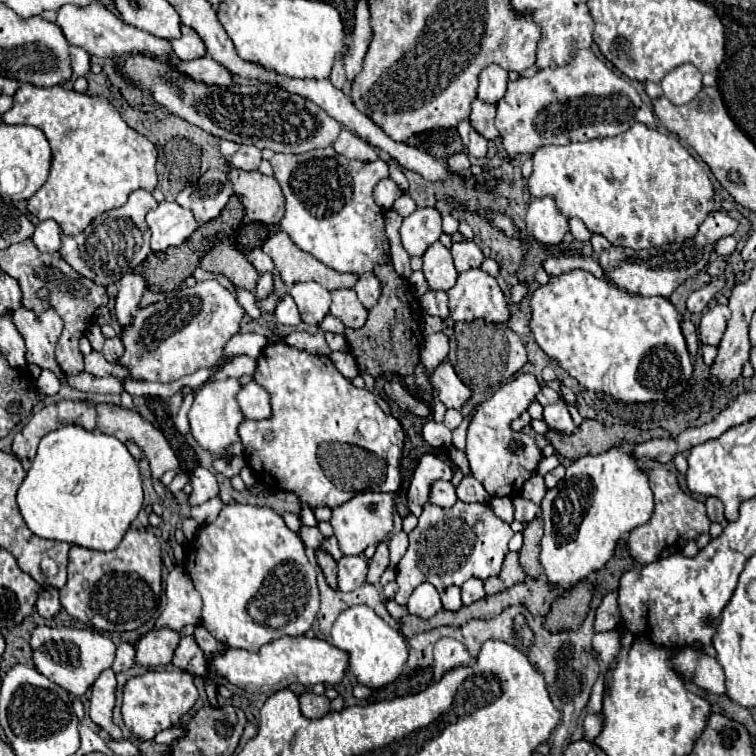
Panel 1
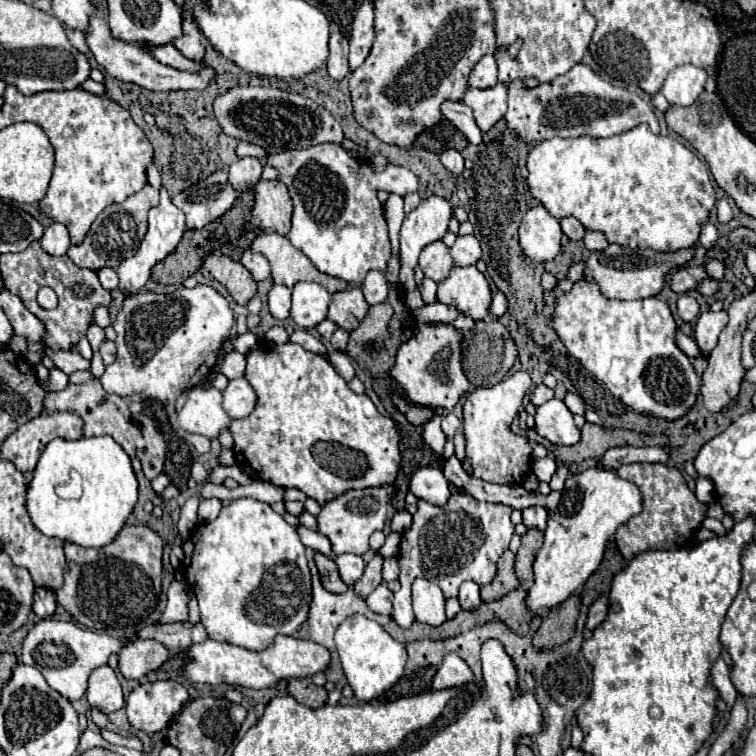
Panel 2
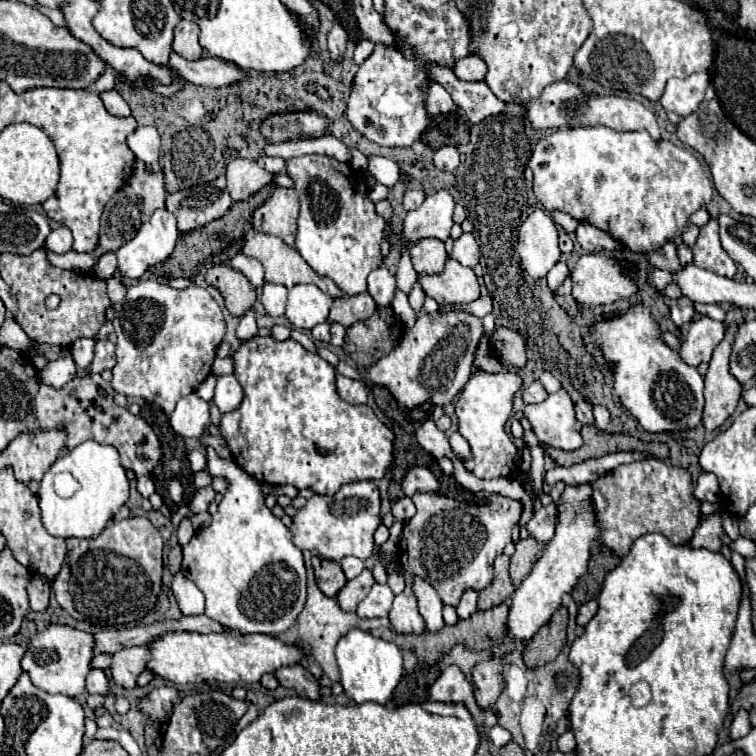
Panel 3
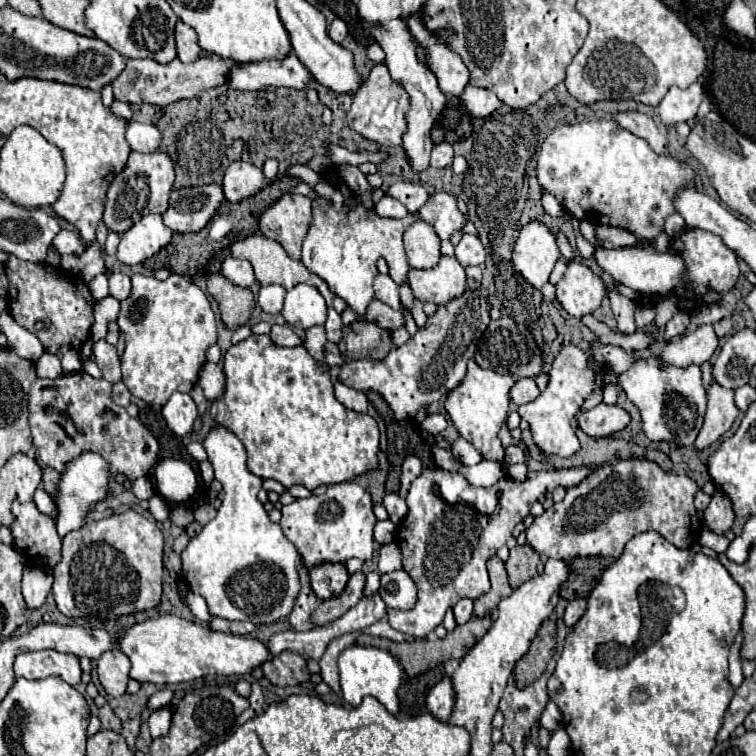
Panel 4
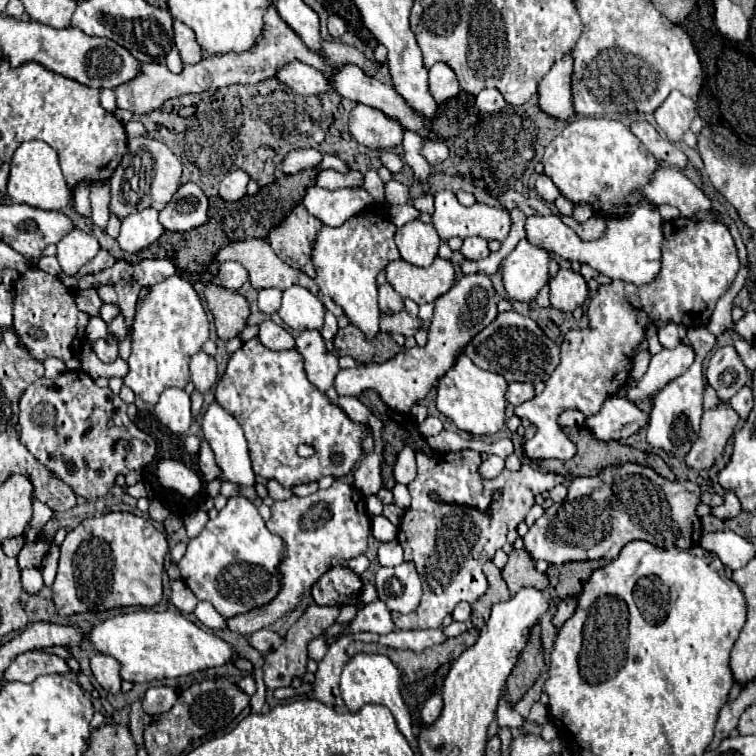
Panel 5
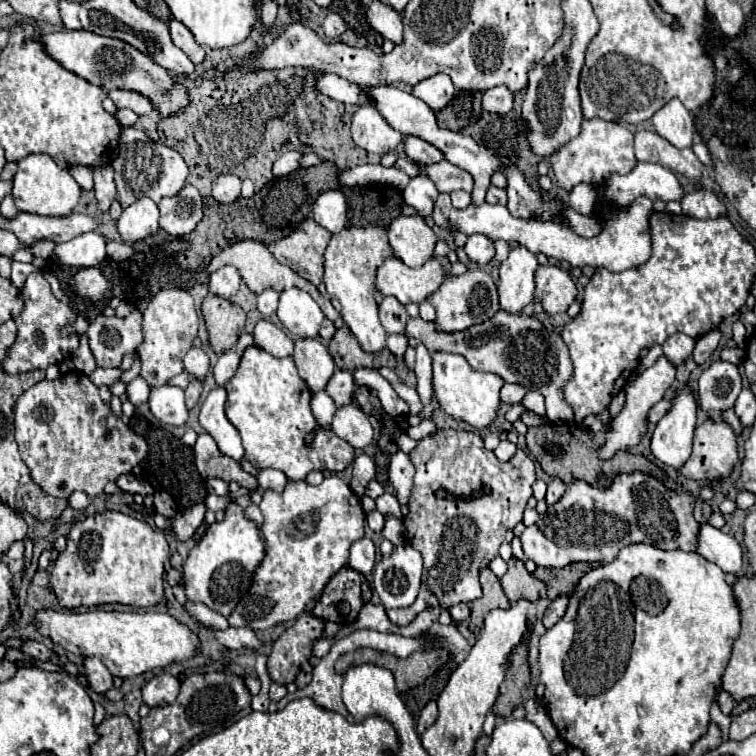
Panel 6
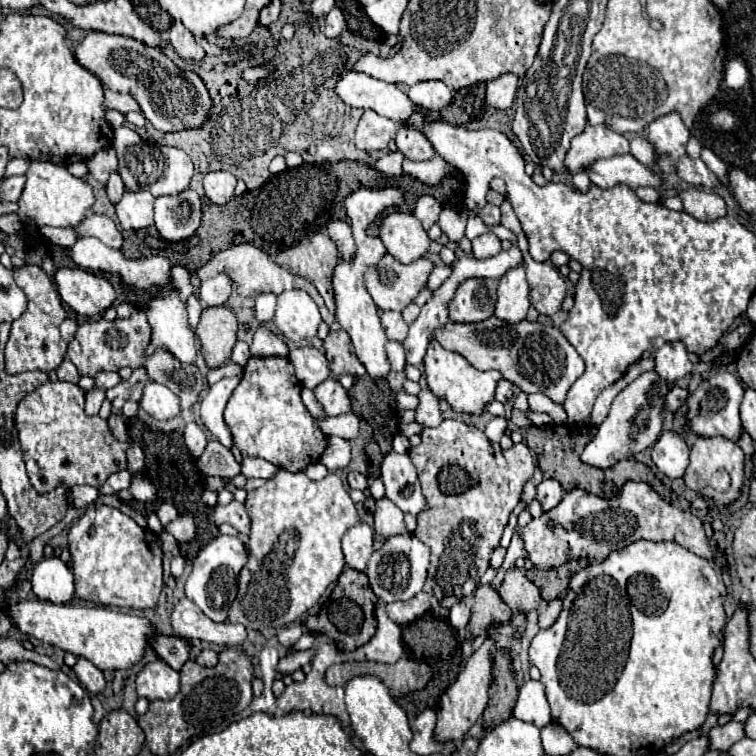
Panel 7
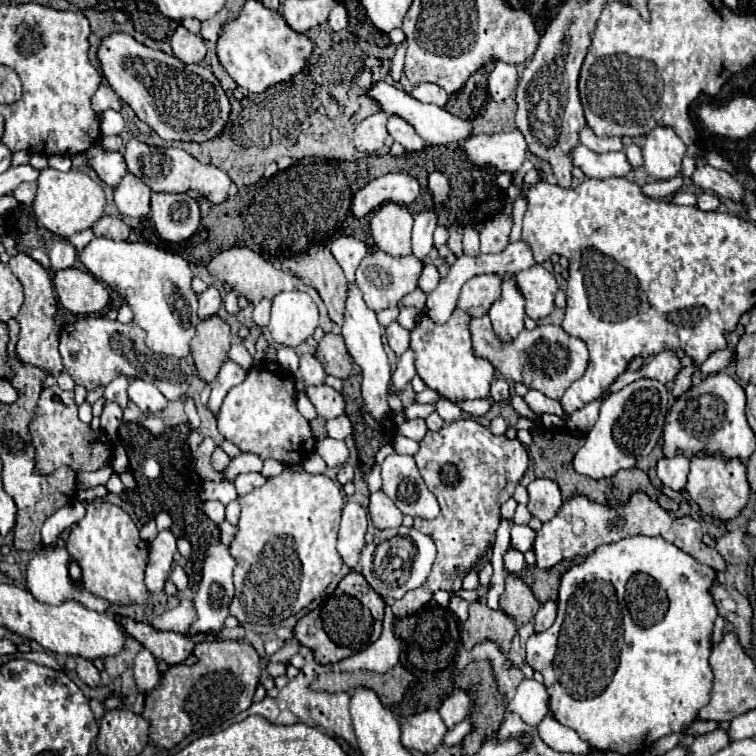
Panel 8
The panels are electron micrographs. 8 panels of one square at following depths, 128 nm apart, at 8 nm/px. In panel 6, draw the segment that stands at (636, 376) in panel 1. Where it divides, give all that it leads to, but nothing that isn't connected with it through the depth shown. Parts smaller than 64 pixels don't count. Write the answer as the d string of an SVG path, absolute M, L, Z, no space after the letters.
M690 386L674 396L674 406L656 424L652 434L652 454L666 466L680 470L692 452L692 436L696 426L696 398Z

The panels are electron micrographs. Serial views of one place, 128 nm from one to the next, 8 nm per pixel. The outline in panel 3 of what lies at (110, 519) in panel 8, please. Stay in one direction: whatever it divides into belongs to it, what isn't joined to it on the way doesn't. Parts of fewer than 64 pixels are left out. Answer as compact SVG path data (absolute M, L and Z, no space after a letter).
M126 518L106 526L94 538L68 538L66 564L52 582L58 604L76 620L88 620L92 626L122 626L144 618L156 604L162 590L162 536L148 518Z

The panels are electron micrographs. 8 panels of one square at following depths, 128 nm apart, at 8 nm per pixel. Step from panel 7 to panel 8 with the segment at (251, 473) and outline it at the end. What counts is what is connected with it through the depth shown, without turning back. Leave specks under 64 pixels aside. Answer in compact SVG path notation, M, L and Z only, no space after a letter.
M240 454L236 456L226 470L222 470L222 476L226 480L234 480L242 472L260 472L262 470L262 460L258 454Z

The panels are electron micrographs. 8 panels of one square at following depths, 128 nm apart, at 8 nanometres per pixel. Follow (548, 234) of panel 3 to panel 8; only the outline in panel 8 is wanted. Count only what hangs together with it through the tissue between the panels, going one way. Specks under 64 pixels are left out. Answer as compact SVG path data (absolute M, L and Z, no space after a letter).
M514 280L502 284L502 296L492 304L488 316L498 340L512 342L520 334L524 328L524 298L518 294Z

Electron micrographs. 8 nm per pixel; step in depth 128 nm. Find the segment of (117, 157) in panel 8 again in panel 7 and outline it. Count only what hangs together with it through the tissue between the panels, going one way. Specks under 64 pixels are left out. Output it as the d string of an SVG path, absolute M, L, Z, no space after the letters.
M112 172L112 174L108 176L106 192L108 192L108 198L110 198L110 202L112 202L112 204L116 204L116 202L118 202L118 198L122 196L122 192L124 192L124 182L122 182L122 178L120 178L120 174L118 174L118 172Z

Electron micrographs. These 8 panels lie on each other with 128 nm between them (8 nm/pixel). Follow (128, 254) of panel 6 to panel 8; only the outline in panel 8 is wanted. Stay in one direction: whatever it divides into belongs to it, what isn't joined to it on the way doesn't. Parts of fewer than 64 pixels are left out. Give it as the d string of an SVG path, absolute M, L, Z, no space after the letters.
M102 216L94 224L94 232L96 232L96 236L104 236L104 238L112 238L112 240L128 240L130 226L122 218Z

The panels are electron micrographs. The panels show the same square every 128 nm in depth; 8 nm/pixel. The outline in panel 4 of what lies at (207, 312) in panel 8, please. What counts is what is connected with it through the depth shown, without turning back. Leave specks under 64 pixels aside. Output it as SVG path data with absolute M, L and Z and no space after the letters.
M228 256L224 260L224 264L222 264L222 276L226 276L236 286L244 286L244 288L250 288L256 282L250 262L238 260L238 258L232 258L232 256Z

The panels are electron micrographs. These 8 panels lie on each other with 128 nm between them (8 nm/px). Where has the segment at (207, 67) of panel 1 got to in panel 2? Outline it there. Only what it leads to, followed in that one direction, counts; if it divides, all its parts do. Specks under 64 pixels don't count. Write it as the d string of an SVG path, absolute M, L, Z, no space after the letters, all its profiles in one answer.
M92 14L88 20L88 30L86 30L86 44L94 56L94 60L114 78L122 80L122 82L132 82L138 84L146 90L190 90L196 88L200 90L202 86L208 86L208 82L216 76L214 68L206 68L200 74L186 74L182 70L174 70L172 66L162 66L150 52L142 50L140 46L122 42L122 40L114 40L110 36L106 18L100 14Z

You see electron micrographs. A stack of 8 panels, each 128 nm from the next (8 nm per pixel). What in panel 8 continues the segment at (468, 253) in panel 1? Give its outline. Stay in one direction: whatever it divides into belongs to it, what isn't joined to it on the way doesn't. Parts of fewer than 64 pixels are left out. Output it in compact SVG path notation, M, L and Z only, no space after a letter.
M498 214L488 220L480 232L480 252L482 254L500 254L510 244L512 214Z

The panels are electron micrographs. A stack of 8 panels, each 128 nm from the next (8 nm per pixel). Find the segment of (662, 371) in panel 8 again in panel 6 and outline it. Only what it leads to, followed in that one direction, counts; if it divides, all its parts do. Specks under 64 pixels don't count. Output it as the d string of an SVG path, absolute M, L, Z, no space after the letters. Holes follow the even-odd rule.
M672 334L664 344L662 344L662 350L664 350L664 356L668 358L668 362L674 366L674 368L680 368L684 366L684 362L690 358L692 350L696 346L696 340L686 336L686 334ZM738 346L736 348L724 348L720 354L720 360L732 362L732 364L740 364L742 358L744 358L744 350L740 350Z

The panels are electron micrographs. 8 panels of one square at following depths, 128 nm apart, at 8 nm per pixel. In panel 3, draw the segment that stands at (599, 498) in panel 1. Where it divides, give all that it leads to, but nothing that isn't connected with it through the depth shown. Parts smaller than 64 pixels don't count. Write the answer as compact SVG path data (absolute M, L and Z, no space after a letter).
M566 486L562 498L558 504L558 526L552 542L546 546L546 552L532 568L530 576L522 580L520 588L512 594L510 600L510 612L508 612L508 624L506 632L516 642L530 640L558 610L562 604L562 596L568 594L578 578L586 572L586 564L590 558L590 546L598 538L598 528L594 520L594 512L590 508L590 494L592 488L586 486Z

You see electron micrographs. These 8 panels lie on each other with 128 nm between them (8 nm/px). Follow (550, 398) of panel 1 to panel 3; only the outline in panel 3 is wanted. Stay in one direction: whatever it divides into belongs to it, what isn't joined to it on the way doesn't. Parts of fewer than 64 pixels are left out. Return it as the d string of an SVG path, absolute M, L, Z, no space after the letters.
M532 382L530 386L526 386L522 390L522 398L524 398L524 404L536 404L536 402L542 402L546 398L546 390L542 388L540 382Z

